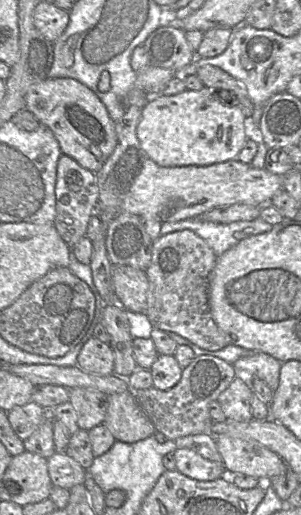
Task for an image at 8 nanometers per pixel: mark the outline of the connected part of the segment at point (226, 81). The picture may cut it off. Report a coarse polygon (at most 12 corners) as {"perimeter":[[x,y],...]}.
{"perimeter":[[206,65],[196,76],[205,87],[231,92],[246,118],[255,105],[227,72]]}

